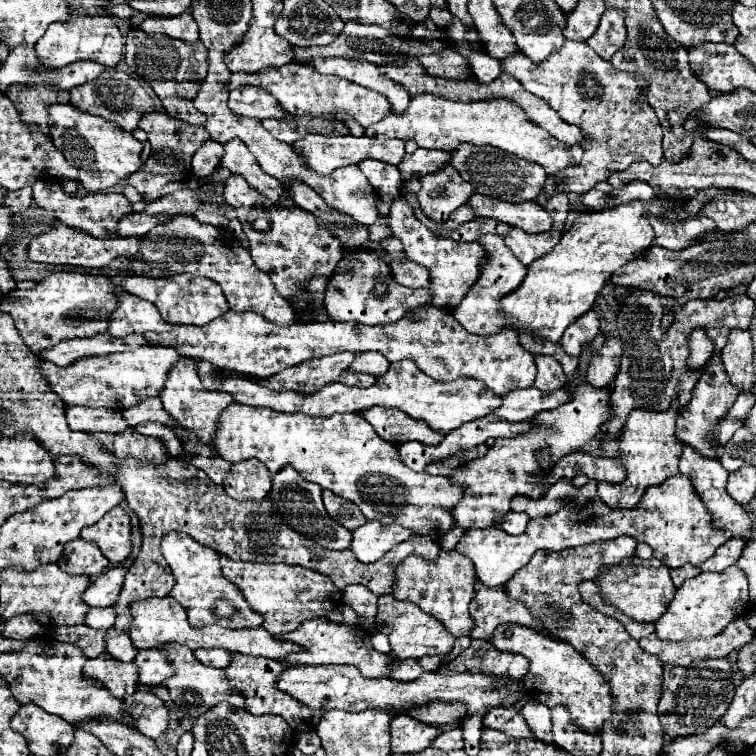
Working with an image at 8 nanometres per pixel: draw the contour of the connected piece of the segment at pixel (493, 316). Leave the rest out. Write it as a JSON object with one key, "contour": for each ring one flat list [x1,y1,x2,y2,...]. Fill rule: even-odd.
{"contour":[[481,235,477,239,477,243,483,247,483,251,487,253,481,271,479,271,479,279,475,281,475,285,467,291,467,295,463,297,463,301,459,303,459,307,455,307,453,317,471,333,477,335,493,335,499,329,503,329,503,317,499,317,499,307,497,301,501,295,511,293,511,289,515,289,515,285,519,285,519,281,523,281,523,277,527,275,527,265,523,265,503,243,503,239,499,235]]}

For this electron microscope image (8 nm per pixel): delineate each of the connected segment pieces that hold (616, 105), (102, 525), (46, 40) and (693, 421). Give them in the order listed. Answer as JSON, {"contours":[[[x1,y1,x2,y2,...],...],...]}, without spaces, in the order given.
{"contours":[[[565,39,563,47,553,51,549,59,539,65,529,61,523,51,515,51,501,63,501,71,511,73,527,91,545,99,567,123,581,127,585,133,585,155,581,163,549,175,545,187,535,199,539,205,545,205,549,197,557,193,587,193,587,189,593,189,599,181,607,181,611,171,623,171,633,161,647,159,655,165,661,161,663,133,655,111,645,97,647,83,635,73,617,71,585,41]],[[117,505,109,513,105,513,105,517,101,521,83,529,81,537,85,541,97,543,99,549,103,551,103,555,113,565,117,565,117,563,121,563,123,559,127,559,131,555,129,533,131,533,129,515]],[[105,15,99,17,73,17,73,21,65,21,65,23,53,23,47,33,37,41,35,45,35,53,37,59,51,67,51,69,59,69,65,65,71,65,75,61,81,59,89,59,89,61,97,61,101,65,117,65,121,61,121,53,123,53,123,35,119,31,119,27]],[[721,351,713,353,711,361,707,363,707,369,703,369,699,381,695,383,691,401,679,413,679,437,683,437,683,441,687,441,687,445,695,447,699,453,705,453,705,457,717,457,715,445,711,445,711,425,719,417,723,417,723,413,727,413,727,409,731,407,731,401,735,401,737,395,739,391,729,383,729,377,723,369]]]}

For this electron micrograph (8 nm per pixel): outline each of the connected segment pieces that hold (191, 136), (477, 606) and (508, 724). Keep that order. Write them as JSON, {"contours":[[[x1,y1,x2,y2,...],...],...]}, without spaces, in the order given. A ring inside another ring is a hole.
{"contours":[[[149,113,147,117,143,117,139,127,147,133,153,155,145,161,143,169,135,171,127,179,127,183,131,183,141,193,141,197,145,201,155,201,155,199,161,197,161,189,167,183,189,181,191,179,191,157,201,147,201,143,209,139,209,133,207,133,205,127,193,127,185,121,167,117,165,113]],[[479,581,475,583,475,587,477,595,469,605,469,613,473,619,471,637,491,641,495,629,505,623,525,625,543,633,543,625,527,611,525,605,507,601,507,595,503,595,503,587,487,589,485,585,479,585]],[[491,709,483,717,483,727,503,731,511,737,531,737,531,731,523,719,523,715,515,709]]]}

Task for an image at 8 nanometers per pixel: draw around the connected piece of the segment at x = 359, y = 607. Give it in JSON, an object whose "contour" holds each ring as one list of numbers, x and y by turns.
{"contour":[[365,585,347,587,347,605,351,605,365,619,373,619,377,613,377,595,371,593]]}

